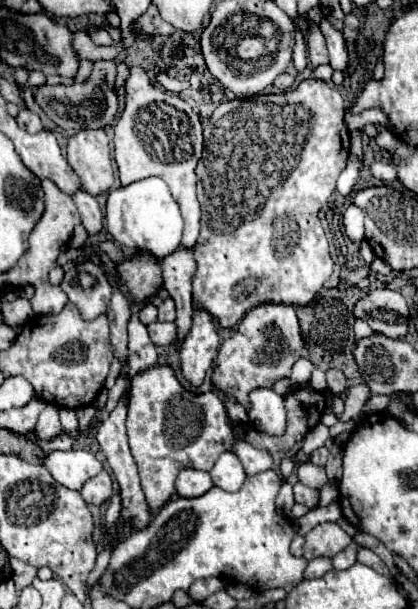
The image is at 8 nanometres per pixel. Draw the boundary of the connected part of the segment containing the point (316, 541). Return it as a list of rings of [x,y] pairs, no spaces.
[[[319,523],[305,535],[305,559],[311,557],[335,557],[353,539],[337,523]]]

